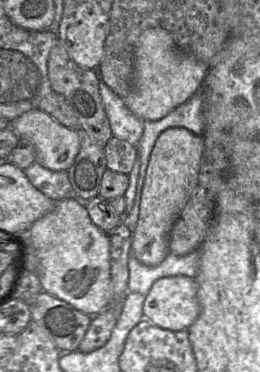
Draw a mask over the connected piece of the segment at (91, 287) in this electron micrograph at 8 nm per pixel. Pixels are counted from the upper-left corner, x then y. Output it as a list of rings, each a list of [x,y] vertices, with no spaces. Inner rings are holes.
[[[77,198],[55,201],[54,208],[30,227],[30,238],[37,255],[37,275],[44,292],[94,317],[111,304],[109,236],[91,220],[85,203]]]

